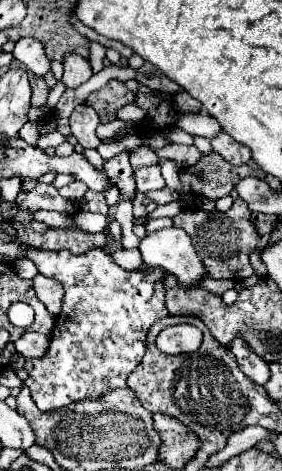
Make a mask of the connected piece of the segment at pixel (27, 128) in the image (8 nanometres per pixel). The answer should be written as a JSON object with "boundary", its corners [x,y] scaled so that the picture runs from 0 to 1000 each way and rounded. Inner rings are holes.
{"boundary":[[[96,259],[96,263],[74,272],[67,289],[82,289],[82,297],[96,297],[96,306],[124,306],[124,301],[145,293],[138,272],[131,272],[124,259]]]}

